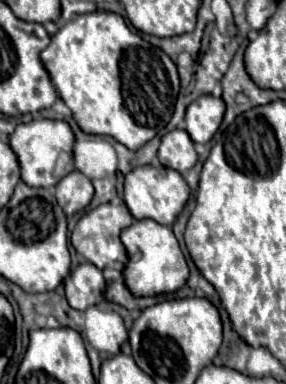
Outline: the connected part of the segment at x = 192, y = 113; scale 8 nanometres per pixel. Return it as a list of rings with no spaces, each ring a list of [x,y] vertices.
[[[201,96],[195,102],[191,102],[185,114],[187,132],[191,140],[197,144],[207,144],[217,132],[223,114],[225,114],[225,104],[221,98]]]

